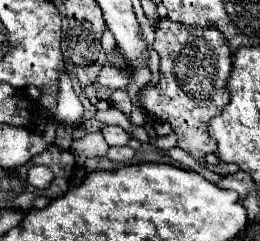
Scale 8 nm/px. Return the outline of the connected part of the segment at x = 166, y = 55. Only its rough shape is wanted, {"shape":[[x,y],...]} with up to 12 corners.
{"shape":[[170,19],[156,29],[160,81],[140,101],[178,147],[216,151],[228,105],[224,33]]}

